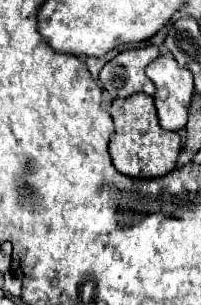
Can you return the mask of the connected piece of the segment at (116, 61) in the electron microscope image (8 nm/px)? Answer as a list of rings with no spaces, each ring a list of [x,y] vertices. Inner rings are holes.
[[[144,46],[144,48],[132,48],[122,50],[116,54],[106,66],[100,70],[100,82],[106,90],[106,96],[110,102],[118,98],[128,98],[132,94],[144,92],[148,96],[154,94],[154,84],[150,84],[150,78],[146,78],[146,64],[150,60],[156,60],[160,54],[158,46]]]

